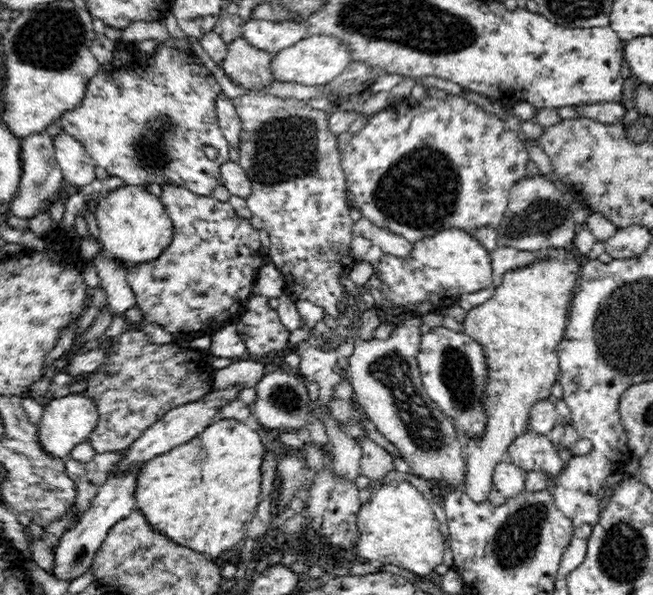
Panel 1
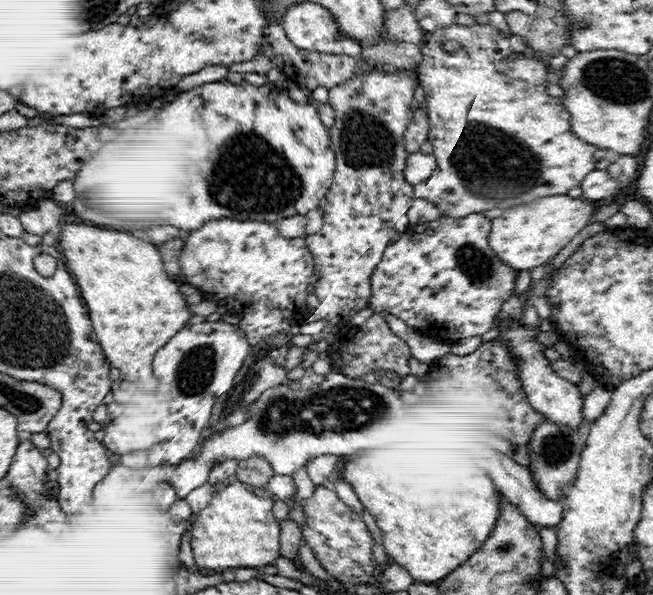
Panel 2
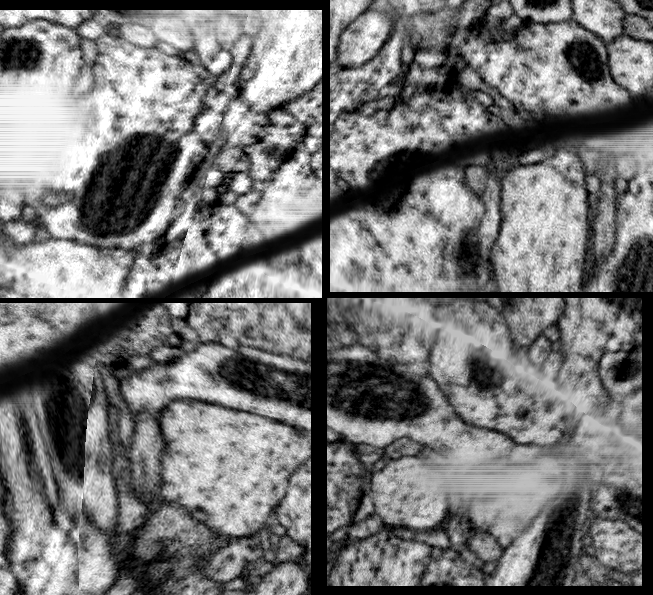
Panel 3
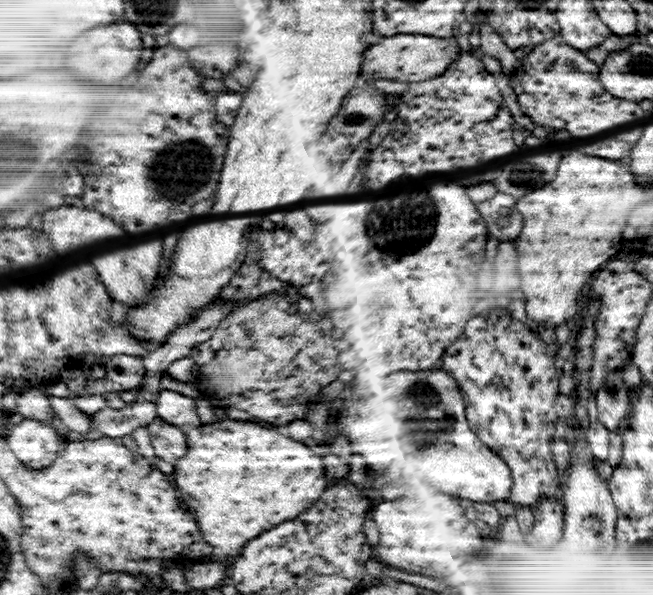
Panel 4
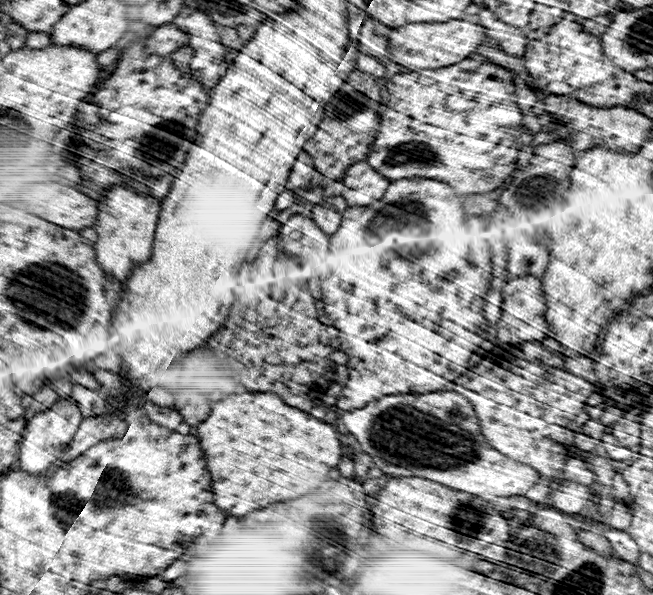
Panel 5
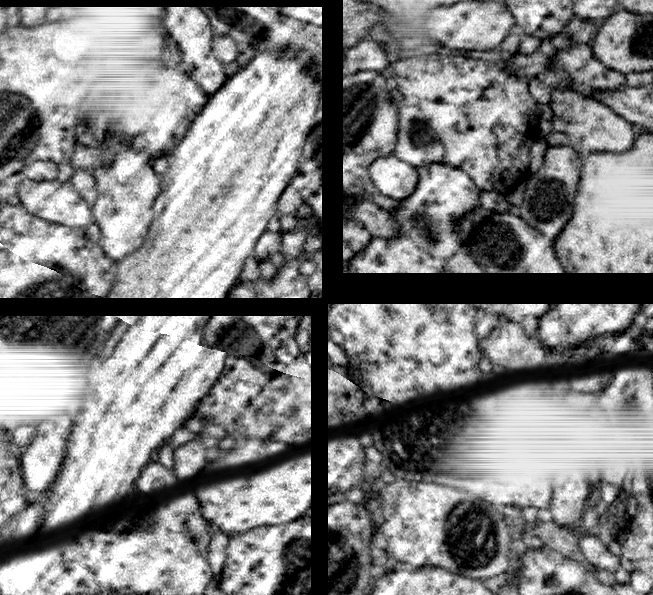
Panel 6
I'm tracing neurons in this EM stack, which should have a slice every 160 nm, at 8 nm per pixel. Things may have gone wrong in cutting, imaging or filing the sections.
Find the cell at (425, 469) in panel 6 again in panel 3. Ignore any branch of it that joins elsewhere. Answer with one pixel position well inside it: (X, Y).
(370, 402)

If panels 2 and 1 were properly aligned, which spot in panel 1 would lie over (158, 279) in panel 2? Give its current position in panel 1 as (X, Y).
(508, 290)

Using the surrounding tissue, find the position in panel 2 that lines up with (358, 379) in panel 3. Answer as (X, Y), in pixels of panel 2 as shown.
(282, 405)

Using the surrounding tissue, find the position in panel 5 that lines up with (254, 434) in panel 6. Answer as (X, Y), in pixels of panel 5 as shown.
(257, 383)

